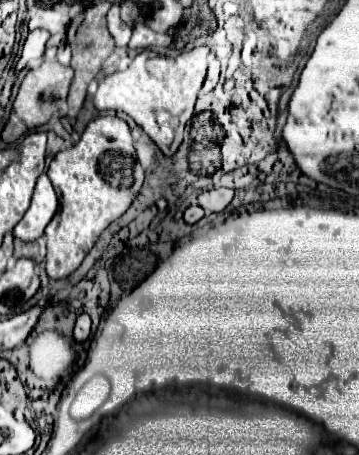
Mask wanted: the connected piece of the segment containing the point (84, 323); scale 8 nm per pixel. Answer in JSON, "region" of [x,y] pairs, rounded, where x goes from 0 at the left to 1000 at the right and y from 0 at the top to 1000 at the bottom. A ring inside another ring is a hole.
{"region":[[[228,688],[228,692],[217,692],[217,701],[212,701],[201,741],[206,741],[212,754],[234,754],[234,749],[245,745],[245,736],[251,736],[251,697],[245,697],[240,688]]]}

